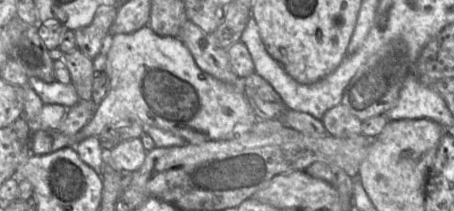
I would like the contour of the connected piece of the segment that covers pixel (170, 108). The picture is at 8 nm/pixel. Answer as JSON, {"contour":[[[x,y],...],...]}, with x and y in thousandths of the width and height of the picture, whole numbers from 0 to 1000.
{"contour":[[[317,123],[311,137],[291,152],[291,156],[269,156],[256,161],[247,175],[240,175],[238,209],[233,209],[233,308],[236,341],[240,365],[240,427],[227,479],[209,507],[209,526],[205,536],[203,559],[194,573],[194,583],[167,635],[163,640],[143,640],[132,630],[128,616],[84,616],[70,635],[66,697],[68,725],[75,735],[104,735],[128,716],[137,701],[159,697],[163,701],[174,673],[181,664],[207,645],[216,649],[216,640],[225,626],[231,597],[242,588],[253,588],[258,578],[289,578],[300,573],[311,583],[315,597],[337,597],[361,621],[370,621],[392,649],[401,649],[412,678],[445,678],[465,664],[487,664],[487,659],[504,659],[520,640],[529,616],[546,611],[553,592],[557,592],[568,564],[557,531],[546,474],[542,469],[535,431],[529,412],[518,412],[513,403],[493,393],[467,355],[443,332],[432,303],[423,256],[414,237],[414,227],[401,204],[401,194],[392,175],[377,171],[350,171],[337,152],[337,142],[328,123]]]}

